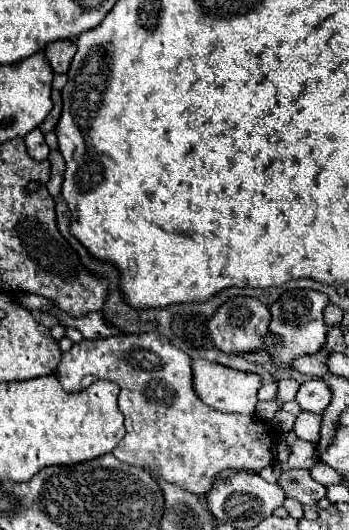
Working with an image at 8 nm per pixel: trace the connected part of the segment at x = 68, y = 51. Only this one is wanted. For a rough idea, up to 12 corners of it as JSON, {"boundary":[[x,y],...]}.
{"boundary":[[75,42],[49,44],[45,54],[55,74],[69,70],[75,56]]}

